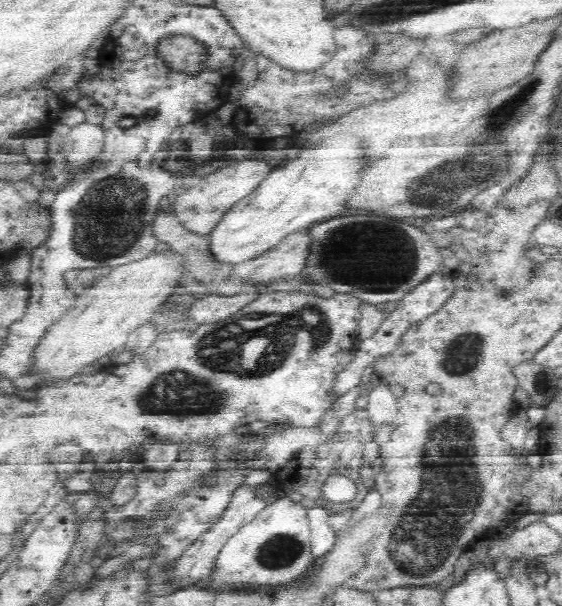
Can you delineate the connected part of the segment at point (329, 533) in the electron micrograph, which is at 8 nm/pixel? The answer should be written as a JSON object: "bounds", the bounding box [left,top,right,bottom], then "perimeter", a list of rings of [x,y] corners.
{"bounds":[305,506,337,558],"perimeter":[[[311,506],[305,508],[310,526],[310,544],[309,548],[312,549],[312,554],[315,558],[321,557],[331,545],[335,543],[337,531],[333,530],[329,524],[329,511],[331,506]]]}

